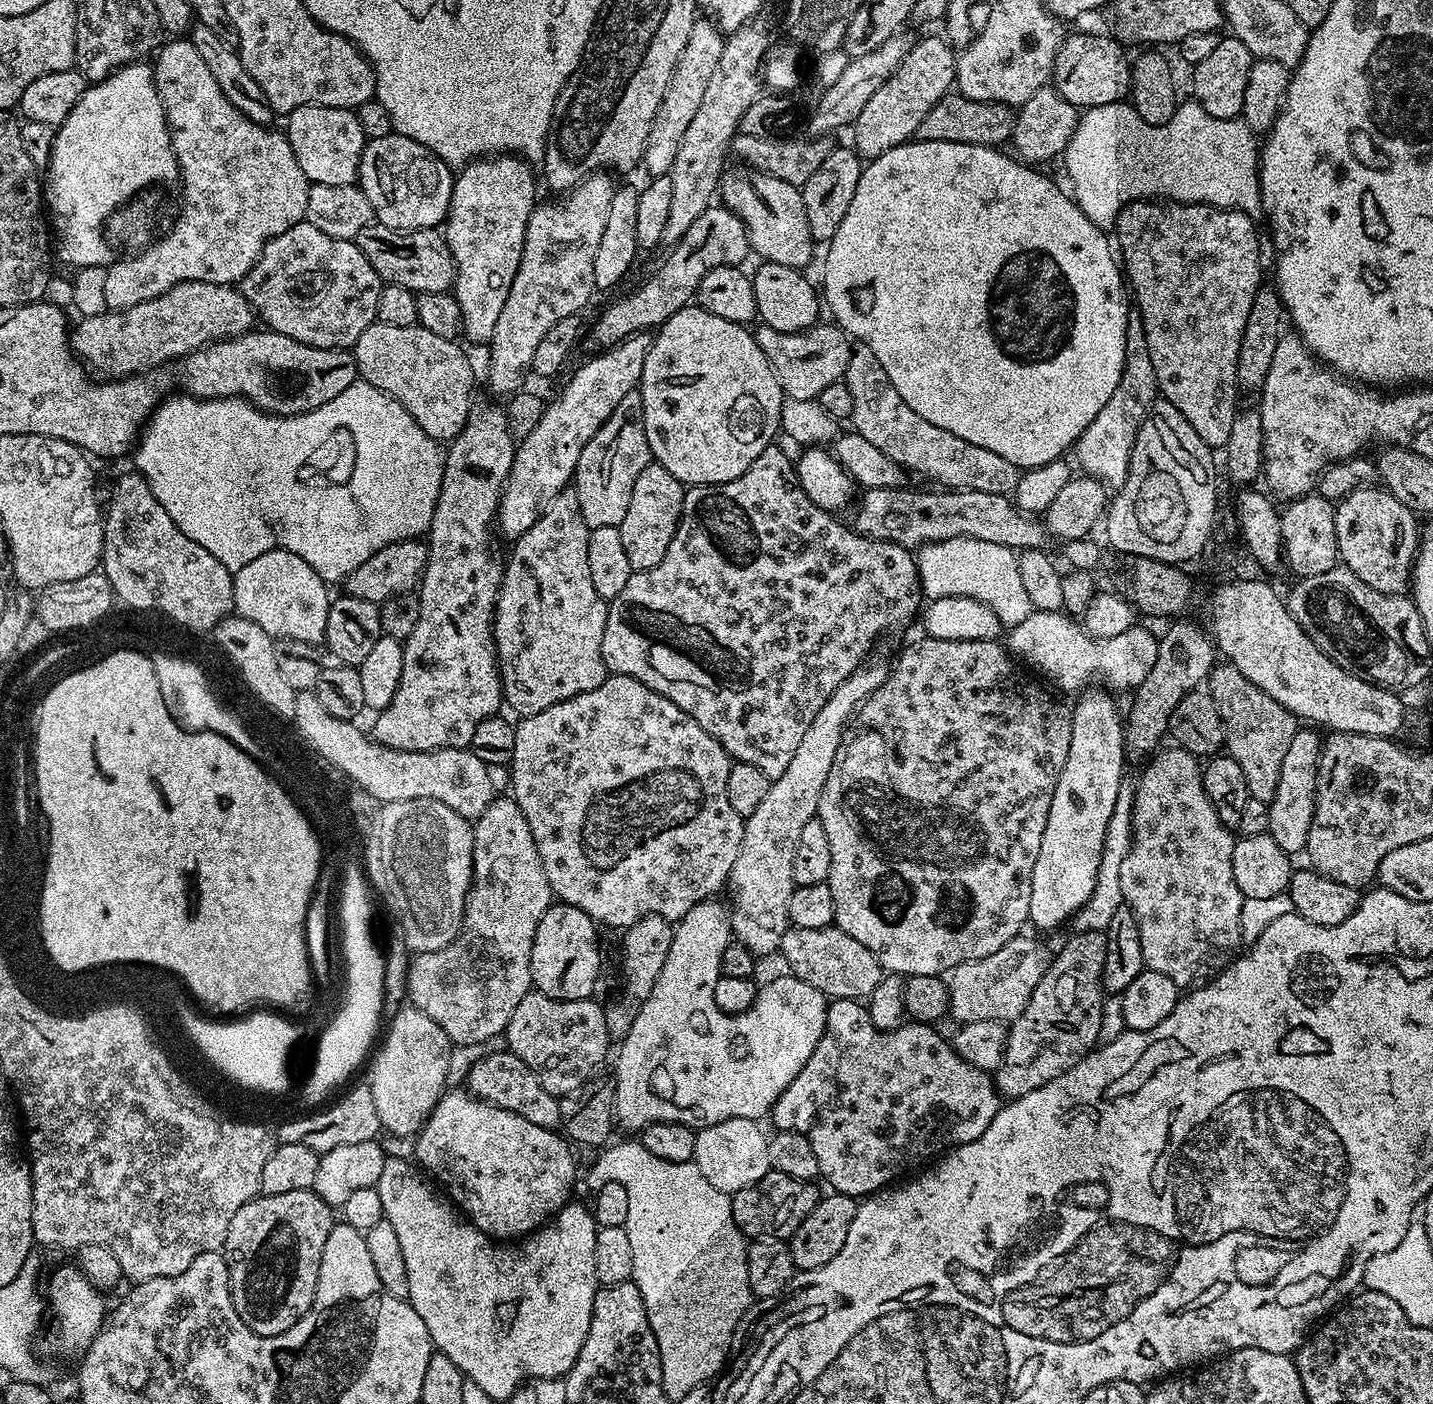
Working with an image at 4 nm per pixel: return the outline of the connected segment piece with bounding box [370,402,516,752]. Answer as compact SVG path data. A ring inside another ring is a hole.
M473 403L468 411L468 421L457 436L447 445L444 453L444 473L442 486L438 494L438 502L434 506L434 518L430 522L426 533L428 546L428 561L424 567L424 574L418 585L420 605L418 606L418 622L408 639L403 641L404 657L402 658L402 674L398 686L394 690L394 698L384 708L379 709L376 721L370 728L371 739L384 748L406 750L407 752L433 752L443 748L468 748L474 738L474 730L478 730L478 722L497 715L502 708L502 685L500 683L500 669L496 663L496 646L492 643L492 615L496 608L496 596L500 593L500 579L504 577L502 556L492 549L492 532L496 519L496 510L500 506L500 496L504 493L504 483L508 480L510 466L514 462L516 444L507 426L508 414L503 407L496 404Z

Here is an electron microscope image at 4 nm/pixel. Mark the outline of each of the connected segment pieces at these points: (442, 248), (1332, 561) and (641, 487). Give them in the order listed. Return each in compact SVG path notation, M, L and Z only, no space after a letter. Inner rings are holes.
M378 223L358 230L355 244L366 254L366 262L374 266L384 284L406 286L406 290L422 292L448 292L456 283L456 267L443 231L419 228L413 232L399 232Z
M1319 494L1302 496L1291 501L1288 509L1280 512L1280 525L1282 526L1282 560L1303 578L1314 574L1326 574L1326 570L1337 567L1340 560L1338 550L1338 534L1334 526L1336 517L1336 504Z
M648 464L646 470L638 474L638 482L634 482L634 494L630 494L630 510L626 510L626 518L622 518L619 527L622 546L633 570L641 572L662 562L680 521L685 491L685 485L661 464Z

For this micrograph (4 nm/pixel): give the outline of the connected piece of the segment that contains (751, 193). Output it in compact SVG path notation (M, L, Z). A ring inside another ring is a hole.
M729 167L720 177L718 196L723 207L730 209L746 226L749 249L755 255L757 252L761 261L807 269L807 264L812 260L814 241L810 234L808 205L804 202L803 191L790 182L782 182L782 178L757 172L755 168L735 167Z

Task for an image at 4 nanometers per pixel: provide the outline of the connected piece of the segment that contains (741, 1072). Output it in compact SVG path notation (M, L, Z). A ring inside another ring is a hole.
M716 898L702 901L675 925L670 954L666 954L666 966L662 966L662 974L658 974L658 982L654 986L654 990L650 990L650 994L644 999L644 1005L638 1010L638 1014L634 1018L634 1026L630 1026L630 1030L619 1041L620 1053L616 1056L616 1076L614 1075L616 1086L614 1120L619 1127L621 1124L622 1127L629 1128L633 1132L632 1134L639 1133L654 1122L678 1122L682 1126L690 1126L699 1130L706 1126L721 1124L730 1118L750 1118L759 1121L760 1116L767 1117L776 1104L776 1099L782 1094L782 1090L786 1090L786 1086L790 1086L790 1082L794 1082L794 1078L798 1078L802 1066L806 1066L806 1062L810 1062L810 1054L814 1054L814 1046L820 1044L822 1034L828 1025L829 997L825 996L822 990L818 990L818 986L810 986L791 974L783 974L784 976L778 977L773 984L768 984L765 988L763 985L754 998L754 1002L746 1010L733 1013L723 1012L716 1005L714 986L721 975L722 950L726 950L729 940L733 939L729 909L725 905L723 908L718 901L719 899Z

